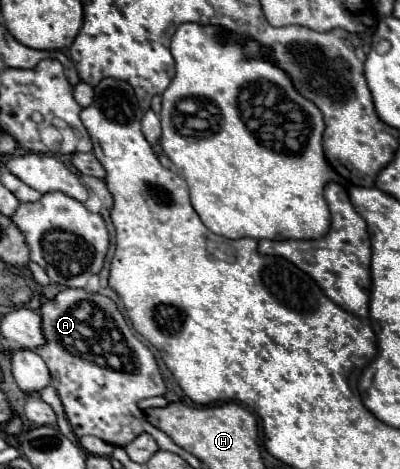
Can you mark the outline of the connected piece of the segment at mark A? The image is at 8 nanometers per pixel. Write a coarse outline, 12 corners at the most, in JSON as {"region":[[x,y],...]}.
{"region":[[109,297],[41,307],[49,367],[77,437],[127,447],[167,389]]}

